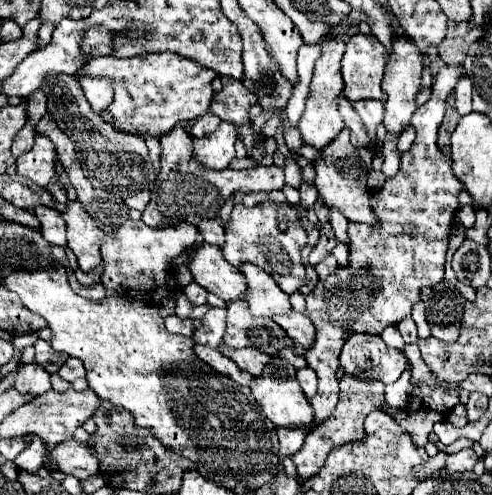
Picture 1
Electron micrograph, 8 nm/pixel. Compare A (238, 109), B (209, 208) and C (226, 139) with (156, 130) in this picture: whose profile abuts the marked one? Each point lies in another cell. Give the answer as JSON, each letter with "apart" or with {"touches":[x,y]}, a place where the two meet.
{"A":{"touches":[211,102]},"B":{"touches":[169,130]},"C":"apart"}

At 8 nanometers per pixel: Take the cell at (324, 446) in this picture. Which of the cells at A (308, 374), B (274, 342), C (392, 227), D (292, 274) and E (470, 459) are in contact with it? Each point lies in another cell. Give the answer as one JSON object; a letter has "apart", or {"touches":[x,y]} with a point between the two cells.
{"A":"apart","B":"apart","C":{"touches":[334,407]},"D":"apart","E":"apart"}

